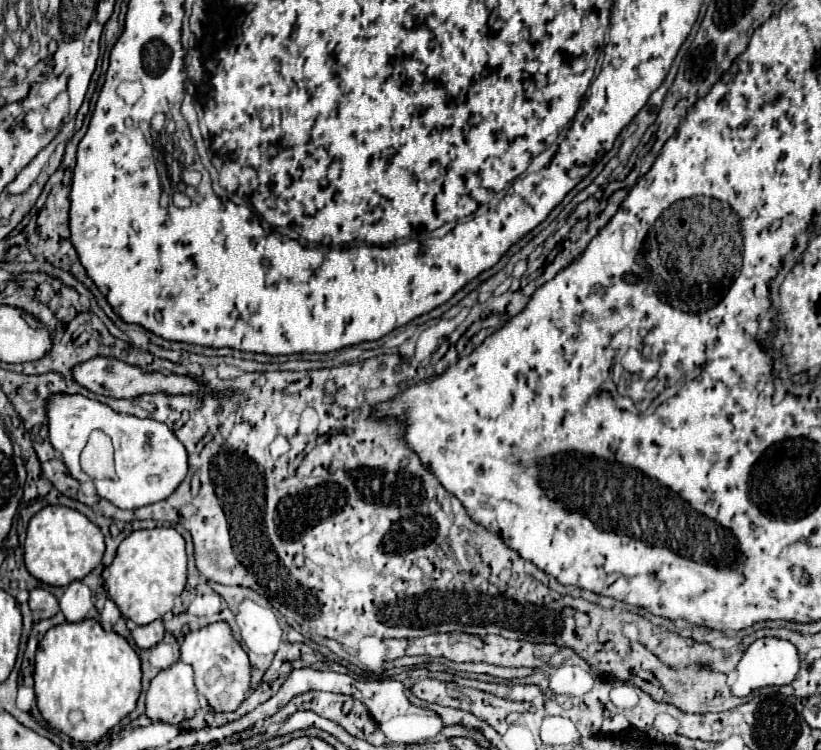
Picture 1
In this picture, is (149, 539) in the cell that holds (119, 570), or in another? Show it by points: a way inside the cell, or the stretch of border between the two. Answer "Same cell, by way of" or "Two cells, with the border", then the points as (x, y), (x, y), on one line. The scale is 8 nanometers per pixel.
Same cell, by way of (138, 559)

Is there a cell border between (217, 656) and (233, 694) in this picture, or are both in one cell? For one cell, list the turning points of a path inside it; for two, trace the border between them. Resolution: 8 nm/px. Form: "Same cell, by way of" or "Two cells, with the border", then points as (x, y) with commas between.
Same cell, by way of (228, 675)

